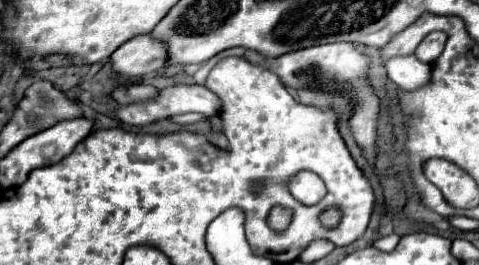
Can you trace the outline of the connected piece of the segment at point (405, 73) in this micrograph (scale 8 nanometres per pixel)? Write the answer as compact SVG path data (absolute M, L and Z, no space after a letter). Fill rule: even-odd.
M414 55L394 57L386 63L388 77L406 91L414 91L430 81L430 65L418 61Z

